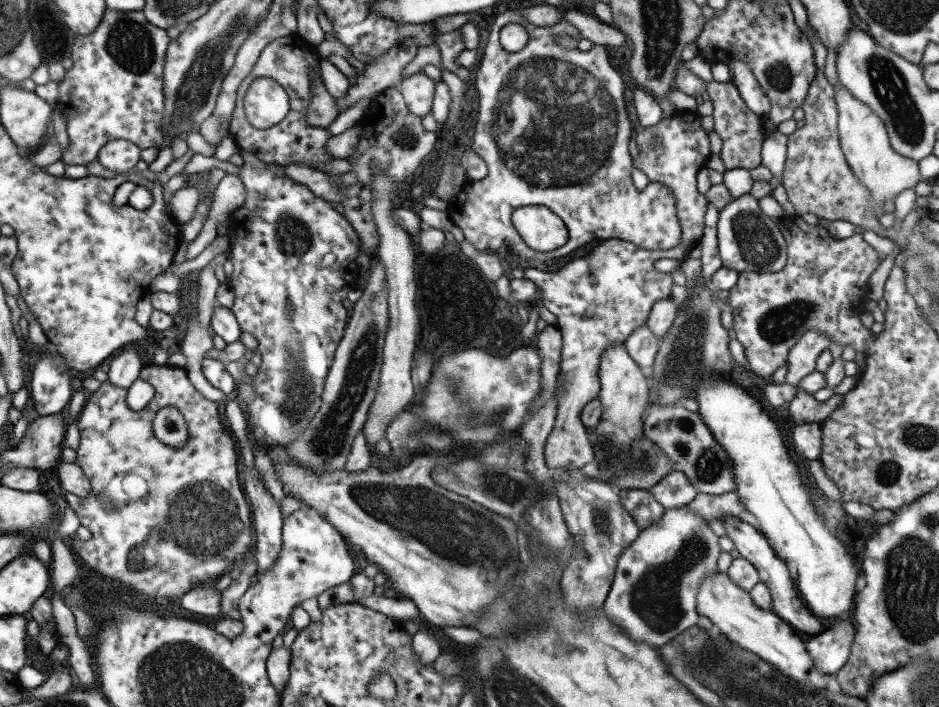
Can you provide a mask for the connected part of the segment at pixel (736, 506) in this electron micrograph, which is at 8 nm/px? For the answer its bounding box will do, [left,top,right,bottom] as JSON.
[686,491,748,536]

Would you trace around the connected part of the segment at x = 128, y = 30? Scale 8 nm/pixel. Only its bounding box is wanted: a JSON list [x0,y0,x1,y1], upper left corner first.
[29,8,169,168]

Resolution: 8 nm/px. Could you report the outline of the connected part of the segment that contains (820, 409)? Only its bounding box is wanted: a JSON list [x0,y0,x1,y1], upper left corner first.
[784,385,841,425]

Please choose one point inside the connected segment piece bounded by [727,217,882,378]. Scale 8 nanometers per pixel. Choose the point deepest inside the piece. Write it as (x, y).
(823, 286)

